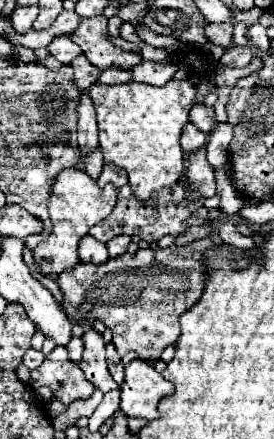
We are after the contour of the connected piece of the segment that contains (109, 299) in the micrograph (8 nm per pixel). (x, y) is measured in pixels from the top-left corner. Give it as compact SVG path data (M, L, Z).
M204 237L166 249L138 249L136 255L124 253L102 265L80 263L74 271L58 275L58 285L64 293L64 313L78 323L102 319L112 329L112 341L120 355L136 351L140 359L160 359L164 347L176 343L180 335L178 317L202 295L204 269L200 259L204 247L214 247L214 241Z

